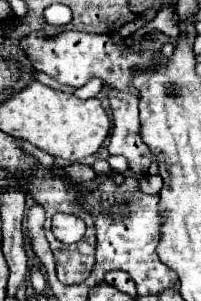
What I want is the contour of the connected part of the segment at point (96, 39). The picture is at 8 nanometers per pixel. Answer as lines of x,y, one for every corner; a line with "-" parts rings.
61,31
57,37
41,37
41,33
31,33
29,37
21,39
21,49
29,57
35,71
43,71
49,77
57,79
59,83
71,87
83,87
89,79
99,77
103,83
111,85
113,89
125,91
133,79
137,69
147,69
155,55
159,53
161,45
169,43
171,39
161,33
151,33
151,39
143,39
141,43
131,43
131,49
121,49
111,41
109,35
95,35
95,33
81,33
81,31

